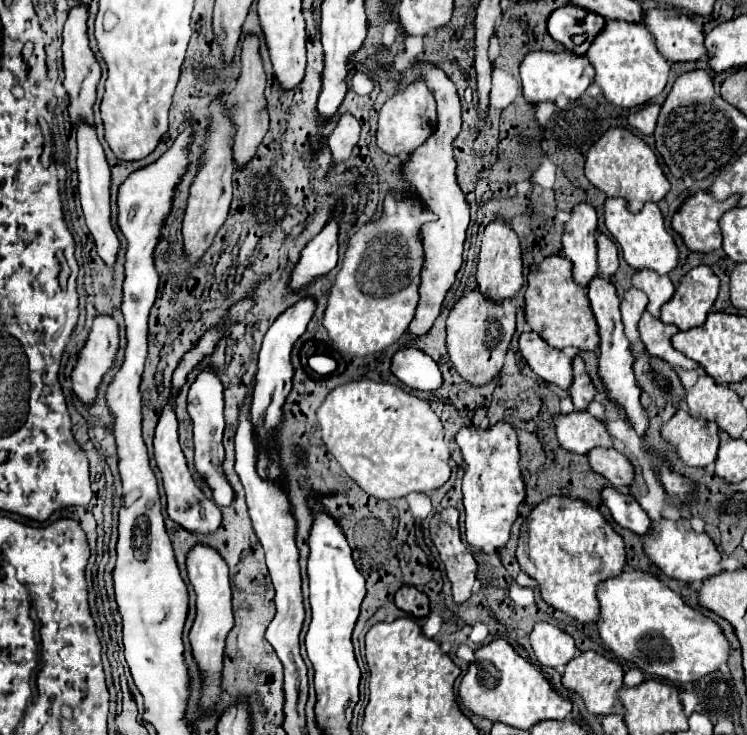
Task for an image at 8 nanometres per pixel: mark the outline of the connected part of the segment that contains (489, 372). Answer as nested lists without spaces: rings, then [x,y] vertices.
[[[479,290],[461,296],[447,316],[447,354],[459,372],[473,386],[491,382],[503,368],[509,342],[515,332],[515,304],[513,300],[487,300]]]

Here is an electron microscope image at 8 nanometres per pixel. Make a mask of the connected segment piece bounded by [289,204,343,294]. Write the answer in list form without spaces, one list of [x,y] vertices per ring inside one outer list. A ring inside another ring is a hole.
[[[341,204],[337,206],[331,222],[303,248],[299,262],[295,264],[289,280],[289,292],[301,292],[317,278],[329,274],[337,264],[337,224],[343,214]]]

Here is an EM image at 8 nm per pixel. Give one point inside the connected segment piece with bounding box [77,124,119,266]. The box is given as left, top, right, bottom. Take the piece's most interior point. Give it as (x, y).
(94, 173)

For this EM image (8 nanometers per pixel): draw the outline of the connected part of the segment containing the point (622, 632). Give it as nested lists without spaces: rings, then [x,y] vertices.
[[[625,568],[625,572],[621,572],[619,576],[611,576],[597,586],[597,600],[601,604],[597,618],[601,640],[617,656],[637,664],[645,674],[653,678],[663,678],[673,684],[695,682],[717,670],[729,658],[729,642],[723,636],[721,628],[711,618],[703,616],[699,610],[687,606],[679,594],[669,590],[659,578],[649,572]]]

